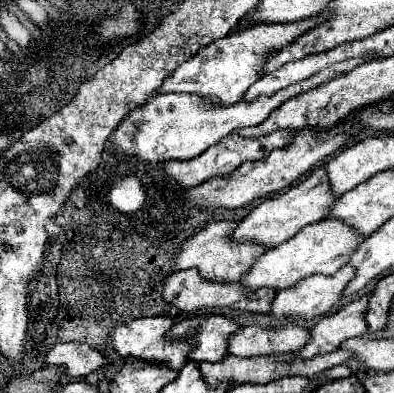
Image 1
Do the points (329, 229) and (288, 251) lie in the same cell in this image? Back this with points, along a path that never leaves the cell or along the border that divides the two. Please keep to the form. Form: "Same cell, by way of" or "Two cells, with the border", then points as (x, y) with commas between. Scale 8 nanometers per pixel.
Same cell, by way of (310, 237)

